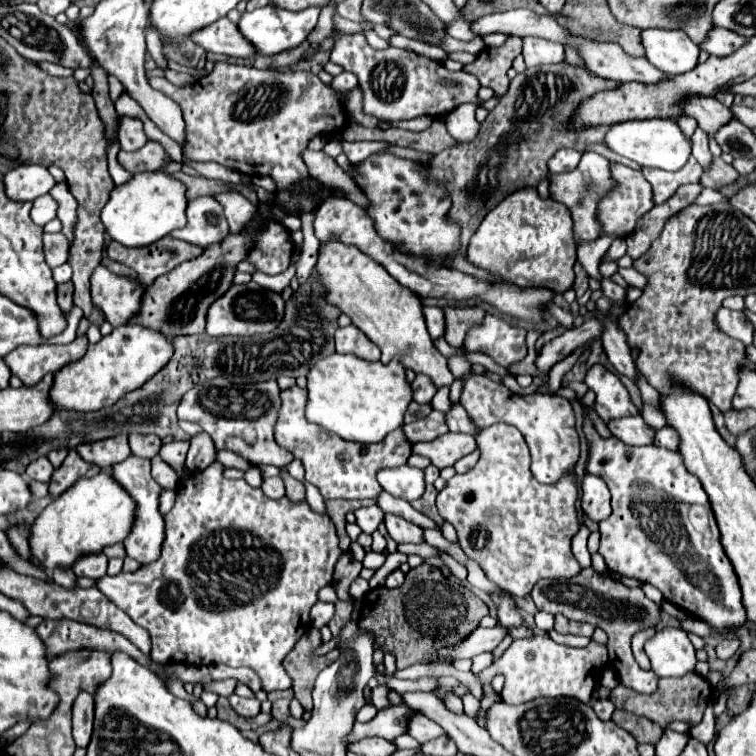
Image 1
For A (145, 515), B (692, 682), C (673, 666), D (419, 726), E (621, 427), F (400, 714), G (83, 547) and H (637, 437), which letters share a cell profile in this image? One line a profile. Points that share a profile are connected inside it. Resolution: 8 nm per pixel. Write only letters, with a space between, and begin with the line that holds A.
A
B
C
D
E H
F
G

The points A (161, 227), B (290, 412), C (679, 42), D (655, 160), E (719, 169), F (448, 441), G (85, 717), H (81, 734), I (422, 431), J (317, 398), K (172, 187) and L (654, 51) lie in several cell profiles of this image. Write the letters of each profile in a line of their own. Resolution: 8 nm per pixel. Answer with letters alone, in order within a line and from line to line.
A K
B
C L
D
E
F
G H
I
J

